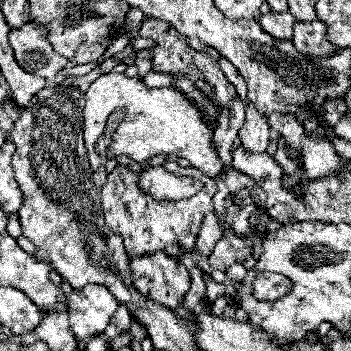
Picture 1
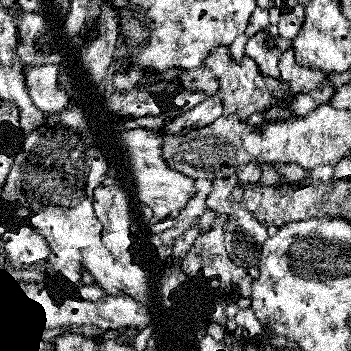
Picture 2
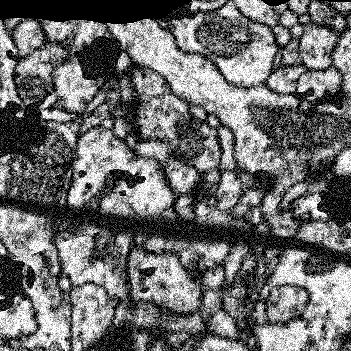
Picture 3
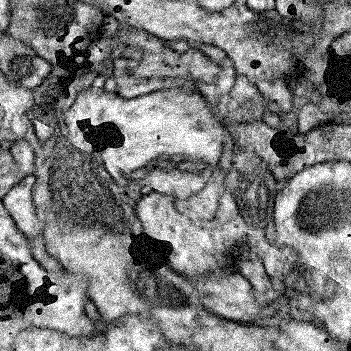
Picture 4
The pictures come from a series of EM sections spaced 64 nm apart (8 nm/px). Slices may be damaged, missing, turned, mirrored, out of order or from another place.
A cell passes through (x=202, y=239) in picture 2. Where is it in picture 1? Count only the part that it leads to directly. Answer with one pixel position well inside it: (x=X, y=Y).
(x=225, y=252)

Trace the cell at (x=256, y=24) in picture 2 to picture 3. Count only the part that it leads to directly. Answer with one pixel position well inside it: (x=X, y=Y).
(x=290, y=52)

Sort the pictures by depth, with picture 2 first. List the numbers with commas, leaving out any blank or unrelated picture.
2, 4, 1, 3

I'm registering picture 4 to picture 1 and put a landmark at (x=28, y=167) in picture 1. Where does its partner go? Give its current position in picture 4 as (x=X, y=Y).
(x=49, y=194)

